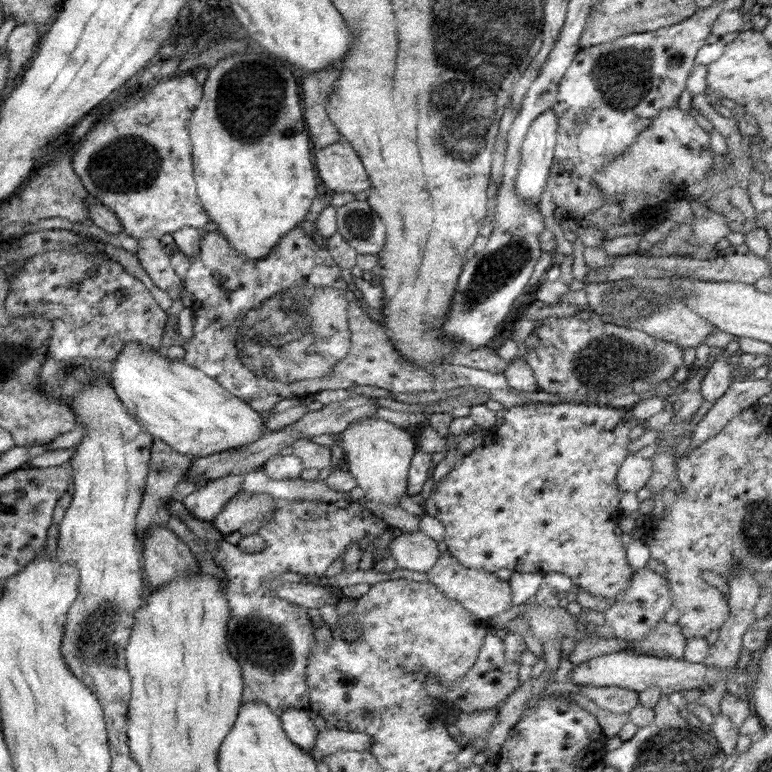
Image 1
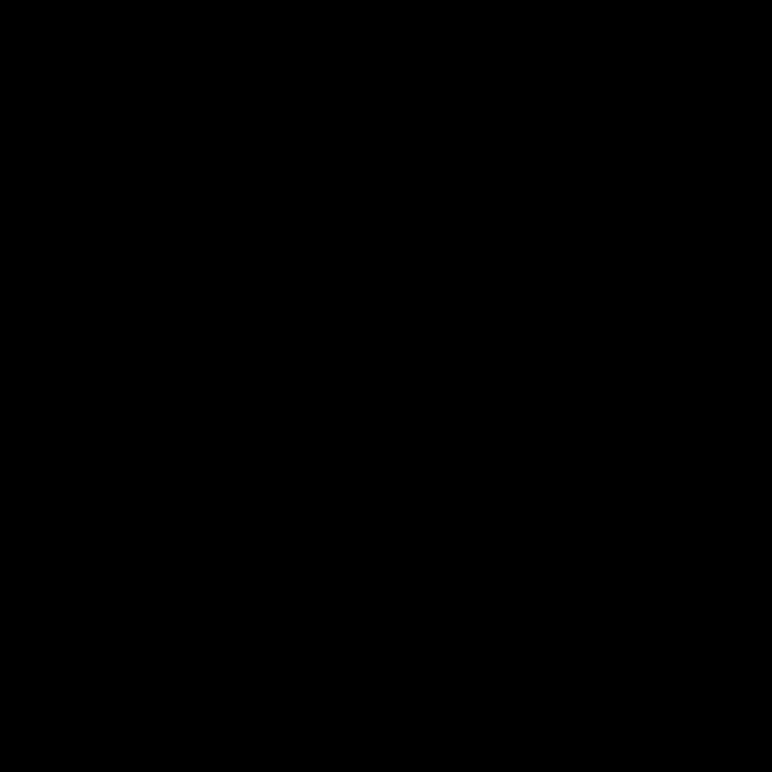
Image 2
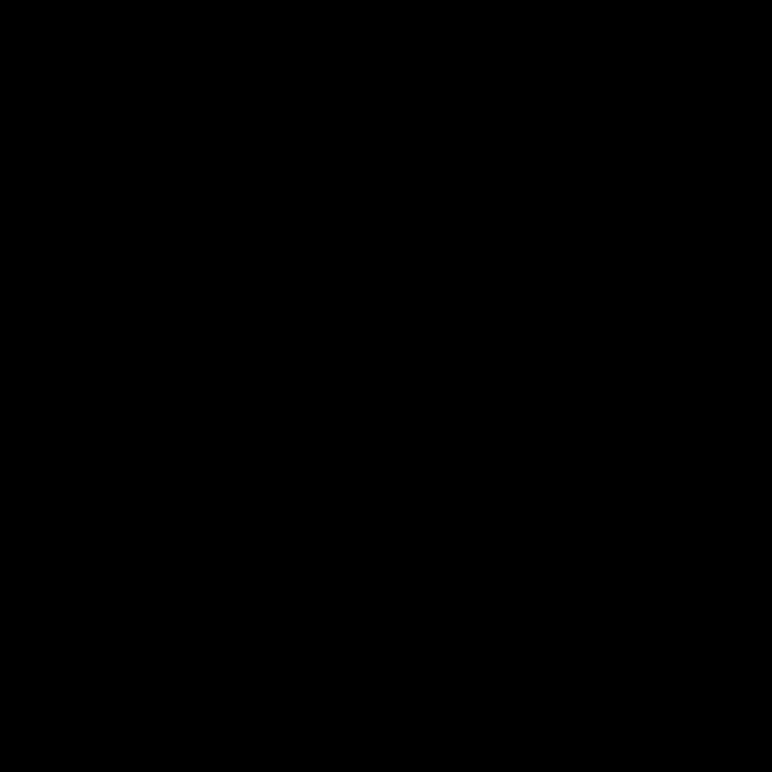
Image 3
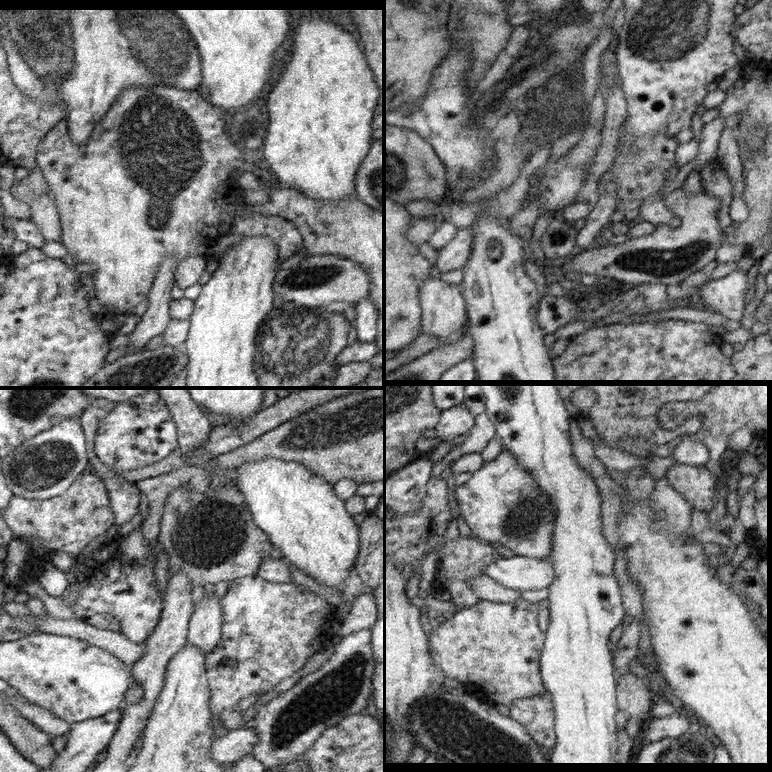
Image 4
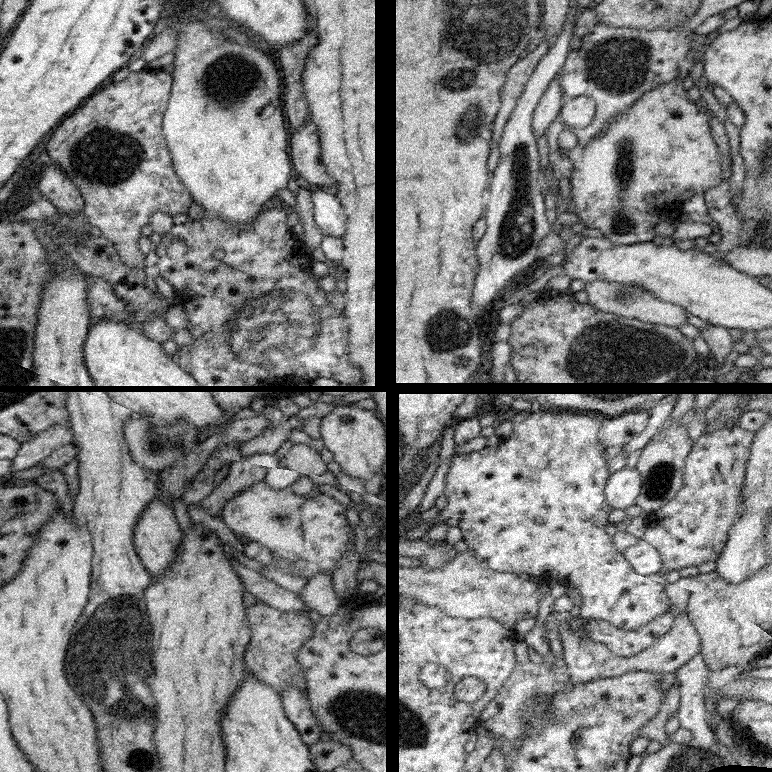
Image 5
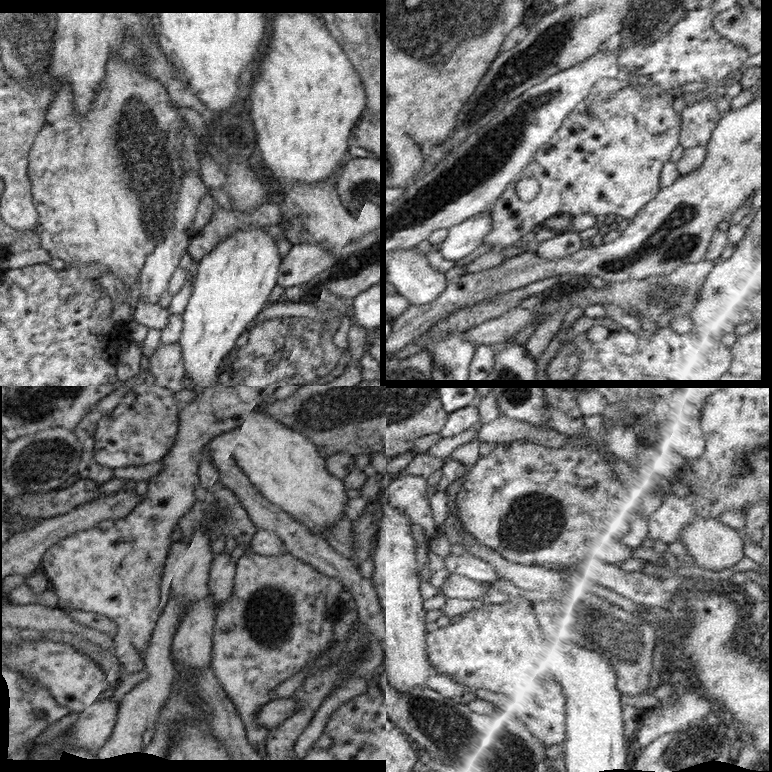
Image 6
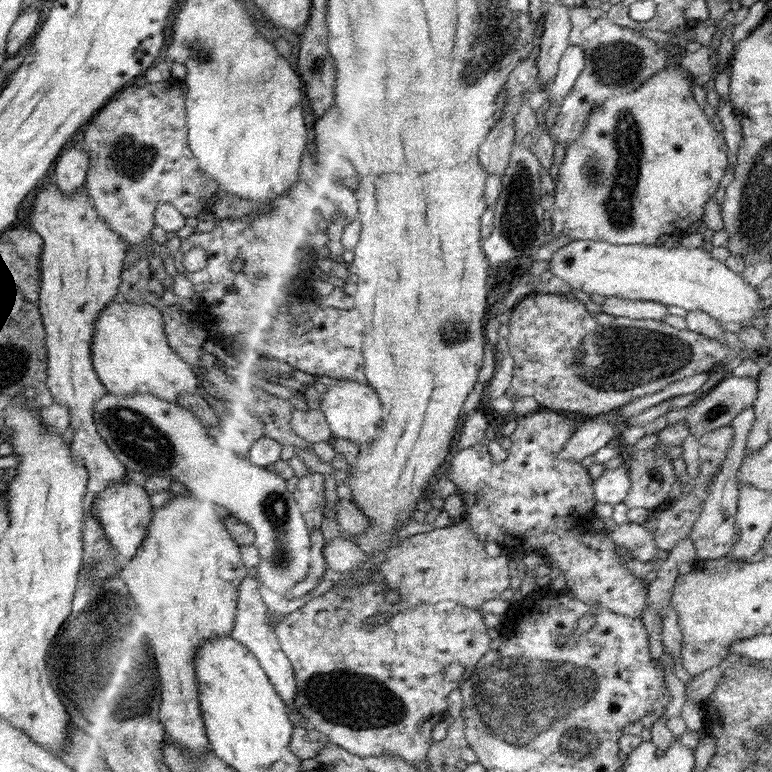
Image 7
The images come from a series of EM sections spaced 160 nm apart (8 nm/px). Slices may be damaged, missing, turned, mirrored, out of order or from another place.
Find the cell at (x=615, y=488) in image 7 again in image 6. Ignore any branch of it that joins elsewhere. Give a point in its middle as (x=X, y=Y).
(x=687, y=439)

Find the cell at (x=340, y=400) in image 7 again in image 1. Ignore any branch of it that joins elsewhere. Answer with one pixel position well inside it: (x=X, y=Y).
(x=378, y=453)

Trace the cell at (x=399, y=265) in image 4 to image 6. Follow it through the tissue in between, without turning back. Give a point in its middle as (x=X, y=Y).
(x=313, y=215)

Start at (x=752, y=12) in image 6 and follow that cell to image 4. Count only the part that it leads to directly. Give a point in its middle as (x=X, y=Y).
(x=761, y=29)

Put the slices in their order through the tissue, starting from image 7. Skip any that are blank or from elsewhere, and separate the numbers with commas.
7, 5, 1, 6, 4

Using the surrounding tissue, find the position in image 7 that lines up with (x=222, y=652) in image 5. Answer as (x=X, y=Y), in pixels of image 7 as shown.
(x=214, y=637)

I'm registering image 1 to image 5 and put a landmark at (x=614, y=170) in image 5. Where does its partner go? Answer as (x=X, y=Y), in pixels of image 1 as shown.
(x=615, y=178)

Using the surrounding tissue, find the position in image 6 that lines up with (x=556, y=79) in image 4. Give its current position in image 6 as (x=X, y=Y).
(x=547, y=76)

